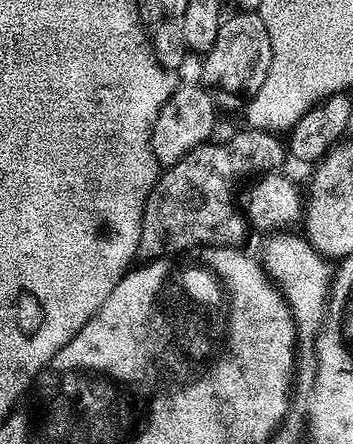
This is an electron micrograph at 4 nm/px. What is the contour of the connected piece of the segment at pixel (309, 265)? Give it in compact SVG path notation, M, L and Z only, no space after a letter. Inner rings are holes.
M279 230L267 240L263 248L261 263L267 279L278 289L291 312L291 321L295 324L297 341L297 371L299 384L303 390L309 390L315 384L315 338L323 324L323 313L327 308L327 293L331 291L333 268L328 257L313 250L309 241L302 235L294 236L291 230Z

